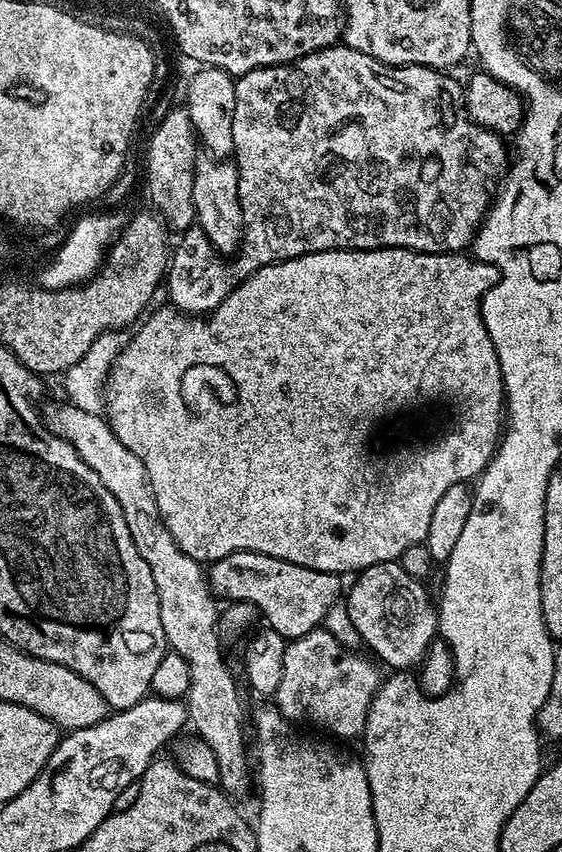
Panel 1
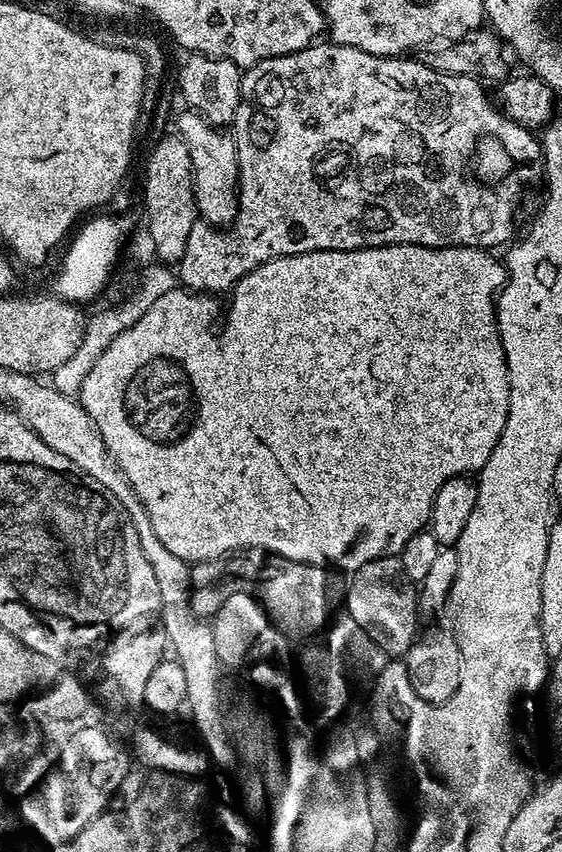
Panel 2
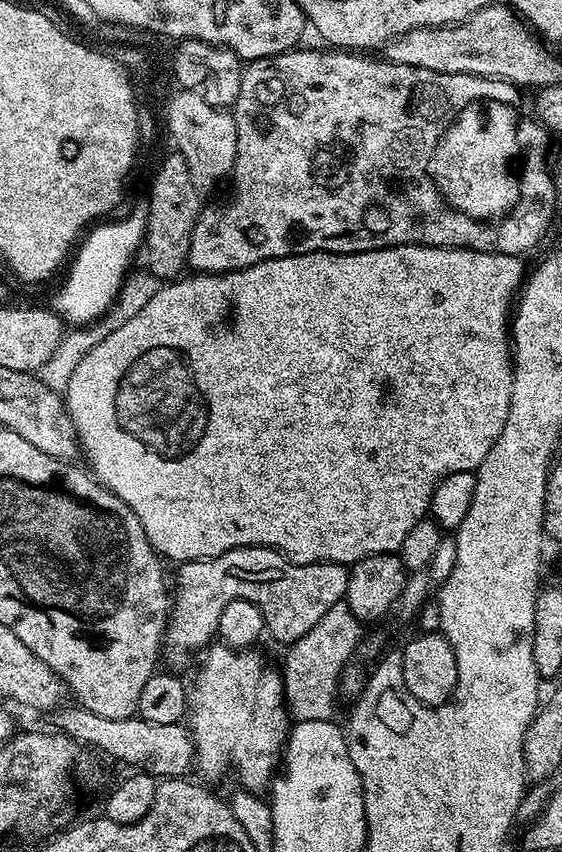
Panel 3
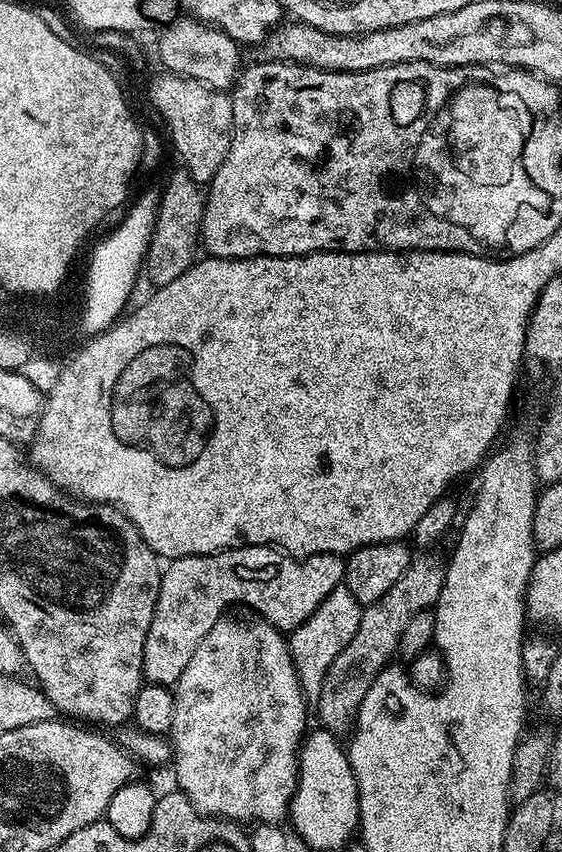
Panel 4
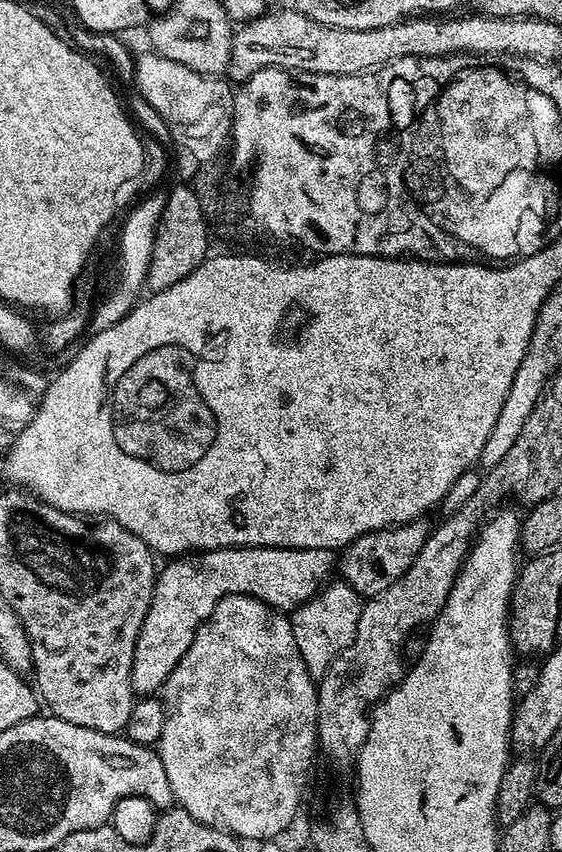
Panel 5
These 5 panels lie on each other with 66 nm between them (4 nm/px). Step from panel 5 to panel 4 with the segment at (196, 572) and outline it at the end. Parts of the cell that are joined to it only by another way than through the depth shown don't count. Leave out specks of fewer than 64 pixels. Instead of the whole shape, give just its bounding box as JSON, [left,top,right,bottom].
[145,544,345,686]

